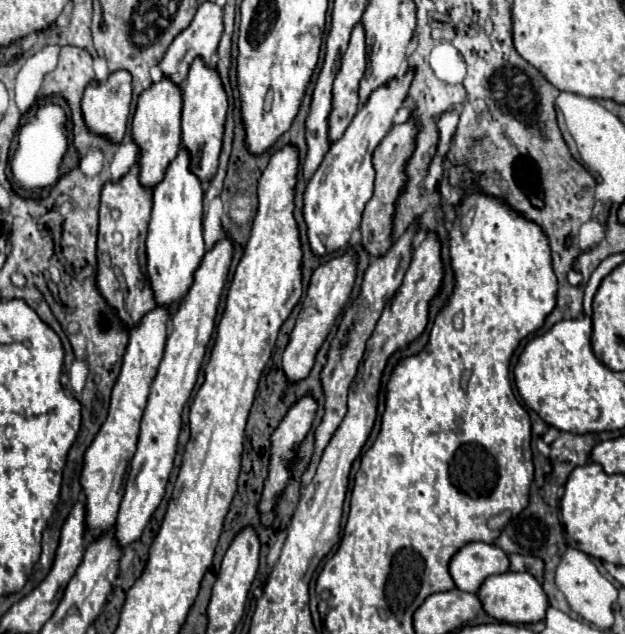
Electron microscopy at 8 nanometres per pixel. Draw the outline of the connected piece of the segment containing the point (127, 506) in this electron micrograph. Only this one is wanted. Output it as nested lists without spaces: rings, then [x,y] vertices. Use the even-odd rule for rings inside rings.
[[[224,234],[210,250],[206,250],[194,274],[194,282],[190,290],[178,302],[176,312],[172,312],[172,326],[168,332],[166,350],[148,396],[148,406],[144,410],[144,418],[140,426],[138,450],[132,458],[132,470],[126,480],[126,494],[120,504],[120,512],[116,520],[116,538],[120,540],[122,548],[130,546],[134,540],[140,538],[146,522],[150,520],[150,516],[154,514],[154,510],[158,508],[164,496],[164,488],[174,464],[178,432],[182,426],[182,408],[192,394],[192,388],[198,378],[198,370],[204,360],[206,344],[214,330],[214,318],[216,318],[224,282],[228,278],[232,256],[234,256],[234,240],[230,234]]]

